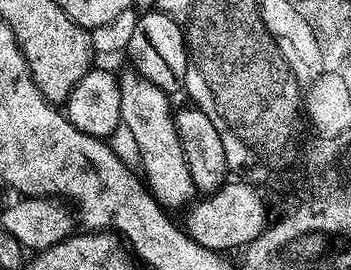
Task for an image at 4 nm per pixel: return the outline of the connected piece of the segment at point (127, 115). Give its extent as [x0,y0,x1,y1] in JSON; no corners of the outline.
[118,69,197,209]

